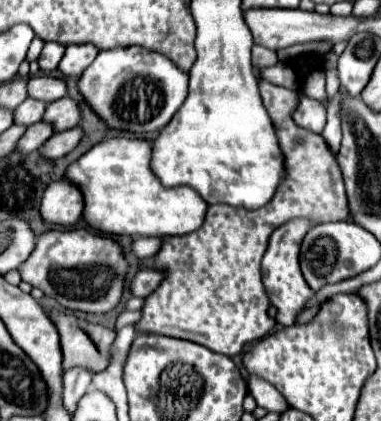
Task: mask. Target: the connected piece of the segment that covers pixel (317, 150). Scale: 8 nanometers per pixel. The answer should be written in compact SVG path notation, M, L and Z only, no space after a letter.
M267 80L259 82L259 90L261 90L263 104L269 112L269 118L273 120L279 146L285 154L287 178L285 182L281 182L271 202L267 202L263 208L245 210L229 204L209 206L205 222L199 230L193 230L185 236L165 236L159 254L153 260L141 260L141 268L155 266L157 270L165 270L165 280L159 284L159 288L153 294L147 296L143 306L143 318L137 322L139 332L153 332L153 334L163 334L171 338L191 340L217 354L225 354L229 358L241 354L247 344L261 340L275 326L275 320L269 316L271 304L261 282L261 258L267 250L267 242L273 230L293 218L307 218L313 226L347 220L349 210L347 210L345 186L343 186L343 178L341 178L341 170L335 154L331 152L331 148L327 146L321 134L299 128L295 122L291 122L291 110L297 102L297 94L293 90L275 86Z

